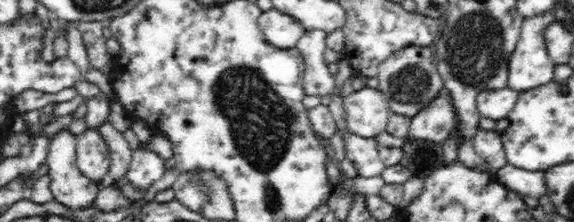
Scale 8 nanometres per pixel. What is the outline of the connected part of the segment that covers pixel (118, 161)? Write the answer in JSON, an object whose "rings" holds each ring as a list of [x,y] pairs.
{"rings":[[[99,122],[93,128],[106,143],[110,155],[110,166],[102,184],[117,186],[123,182],[124,173],[131,161],[133,150],[127,145],[127,140],[122,136],[122,133],[113,128],[110,122]]]}

